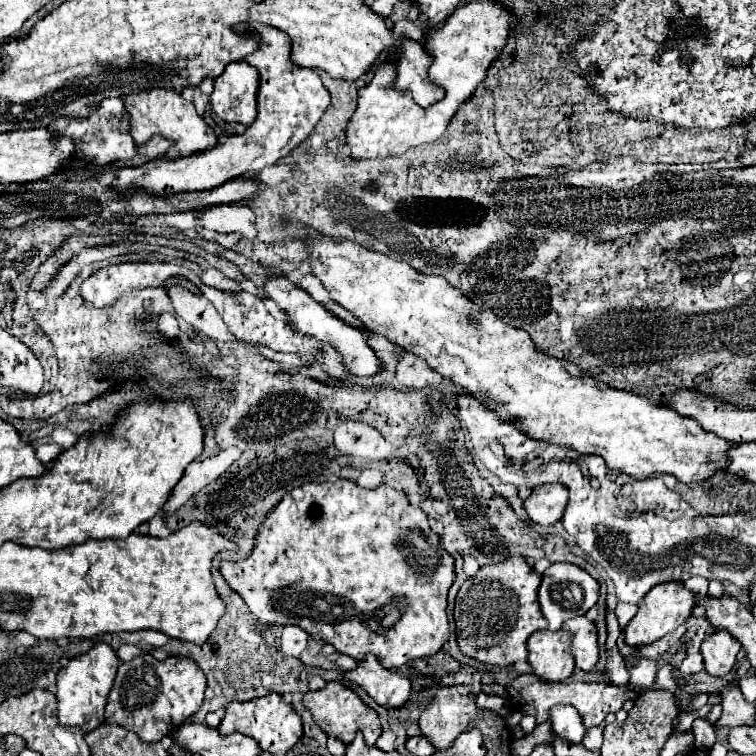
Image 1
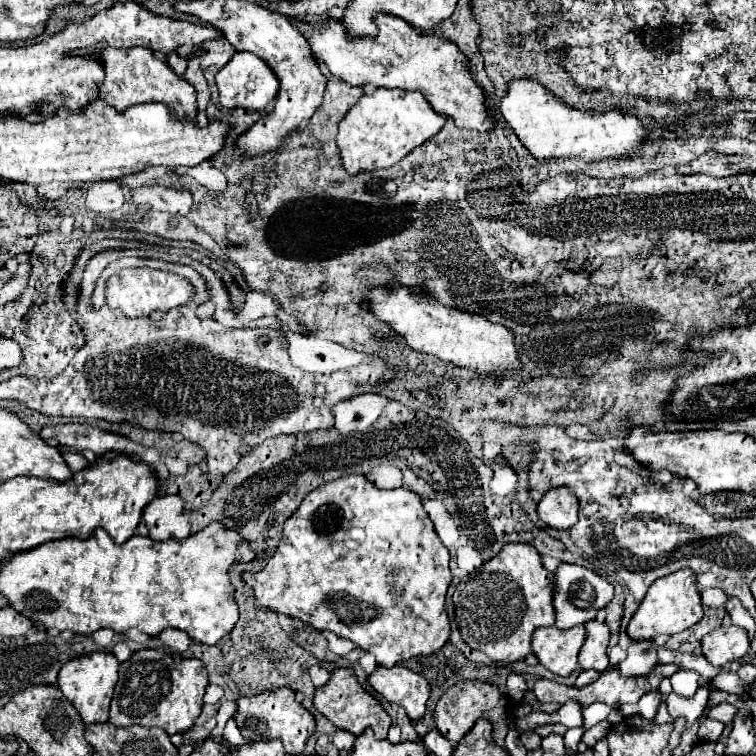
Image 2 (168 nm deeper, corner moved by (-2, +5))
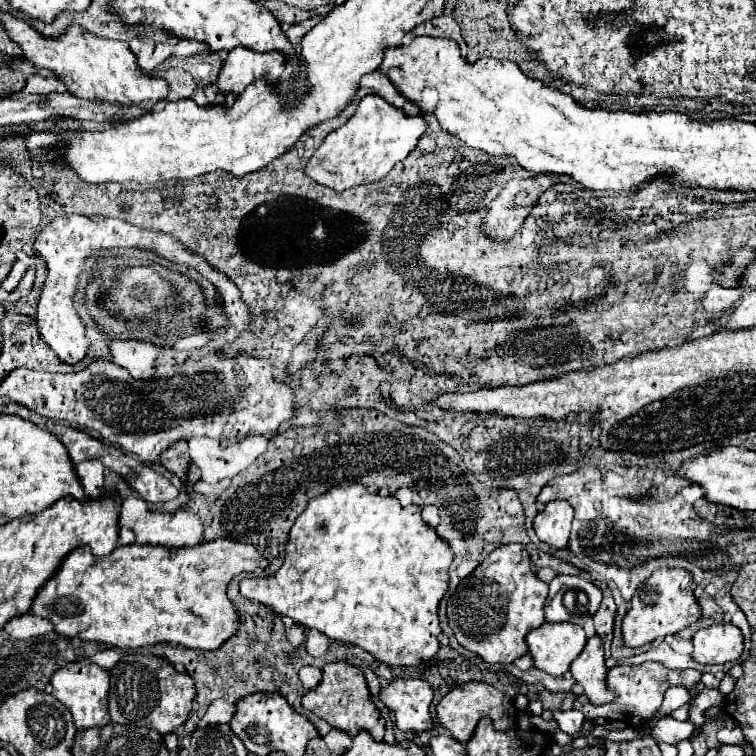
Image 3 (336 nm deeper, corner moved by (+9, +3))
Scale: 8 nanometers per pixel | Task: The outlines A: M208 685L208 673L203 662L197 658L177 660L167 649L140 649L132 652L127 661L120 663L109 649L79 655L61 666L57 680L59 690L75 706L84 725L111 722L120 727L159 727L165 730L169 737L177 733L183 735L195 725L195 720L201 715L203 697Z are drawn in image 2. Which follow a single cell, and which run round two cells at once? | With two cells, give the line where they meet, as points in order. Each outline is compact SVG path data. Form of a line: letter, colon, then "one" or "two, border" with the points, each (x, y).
A: two, border (120, 663), (110, 699), (108, 721)

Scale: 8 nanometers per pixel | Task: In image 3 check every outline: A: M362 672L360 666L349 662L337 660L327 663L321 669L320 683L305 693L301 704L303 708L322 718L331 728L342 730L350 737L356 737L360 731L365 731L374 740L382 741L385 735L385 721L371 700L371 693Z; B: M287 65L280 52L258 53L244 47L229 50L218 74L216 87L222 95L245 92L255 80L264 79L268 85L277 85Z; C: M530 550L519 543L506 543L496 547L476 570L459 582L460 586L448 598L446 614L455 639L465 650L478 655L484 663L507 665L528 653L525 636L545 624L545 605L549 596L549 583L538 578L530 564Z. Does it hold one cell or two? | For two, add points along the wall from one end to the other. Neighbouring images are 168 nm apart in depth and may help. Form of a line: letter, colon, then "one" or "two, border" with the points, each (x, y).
A: one
B: one
C: one

